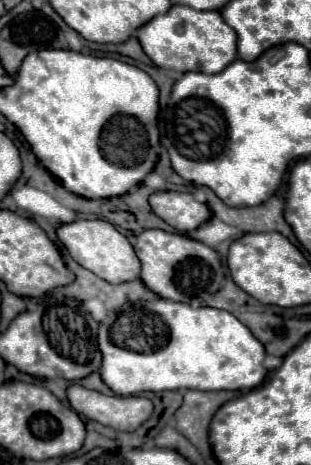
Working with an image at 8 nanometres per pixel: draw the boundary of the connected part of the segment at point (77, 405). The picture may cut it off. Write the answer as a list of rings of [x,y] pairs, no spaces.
[[[71,385],[67,389],[71,407],[101,425],[113,427],[115,431],[135,431],[153,413],[153,403],[145,397],[117,397],[103,395],[99,391],[89,391],[81,385]]]

